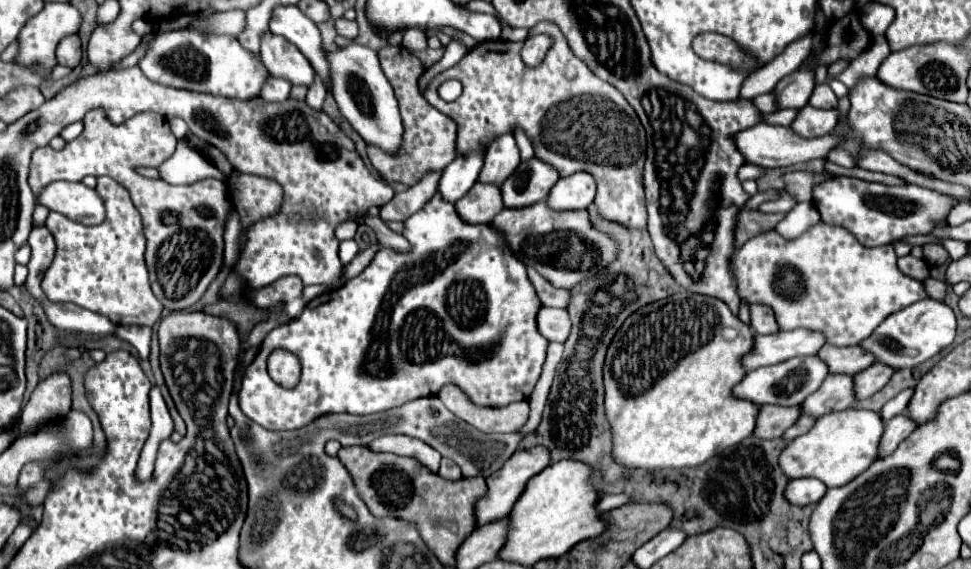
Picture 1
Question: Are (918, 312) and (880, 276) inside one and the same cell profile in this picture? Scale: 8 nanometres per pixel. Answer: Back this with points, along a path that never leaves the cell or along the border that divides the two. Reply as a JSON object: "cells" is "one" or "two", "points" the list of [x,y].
{"cells":"two","points":[[859,345],[889,315],[901,311],[901,309],[905,309],[905,307],[909,307],[913,303],[929,298]]}

